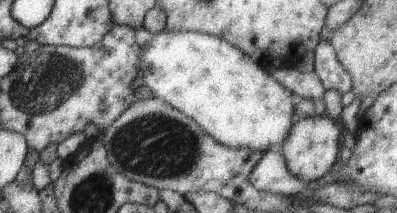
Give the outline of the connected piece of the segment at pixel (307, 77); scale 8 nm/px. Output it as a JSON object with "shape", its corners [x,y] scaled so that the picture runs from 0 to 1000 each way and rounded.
{"shape":[[[728,310],[728,329],[693,329],[673,343],[673,357],[698,376],[713,413],[723,413],[728,432],[758,460],[778,460],[778,469],[788,469],[788,460],[809,465],[819,432],[791,333],[753,338],[753,329]]]}

